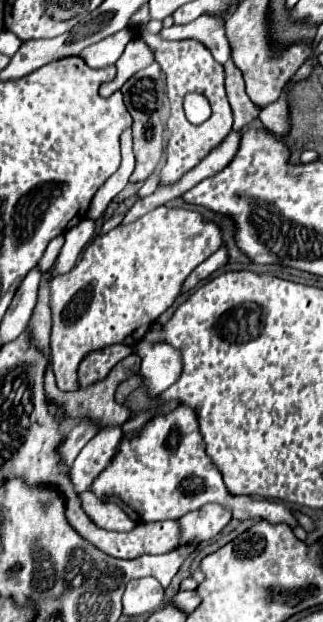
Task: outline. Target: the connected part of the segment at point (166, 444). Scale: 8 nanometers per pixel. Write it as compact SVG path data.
M180 405L166 415L152 417L132 437L122 435L114 459L92 483L92 493L104 503L116 503L124 513L140 523L178 519L188 511L196 511L206 503L220 503L230 507L235 519L268 519L270 523L296 525L290 509L268 499L252 499L248 495L230 495L222 481L222 473L204 451L204 441L198 431L196 413Z

